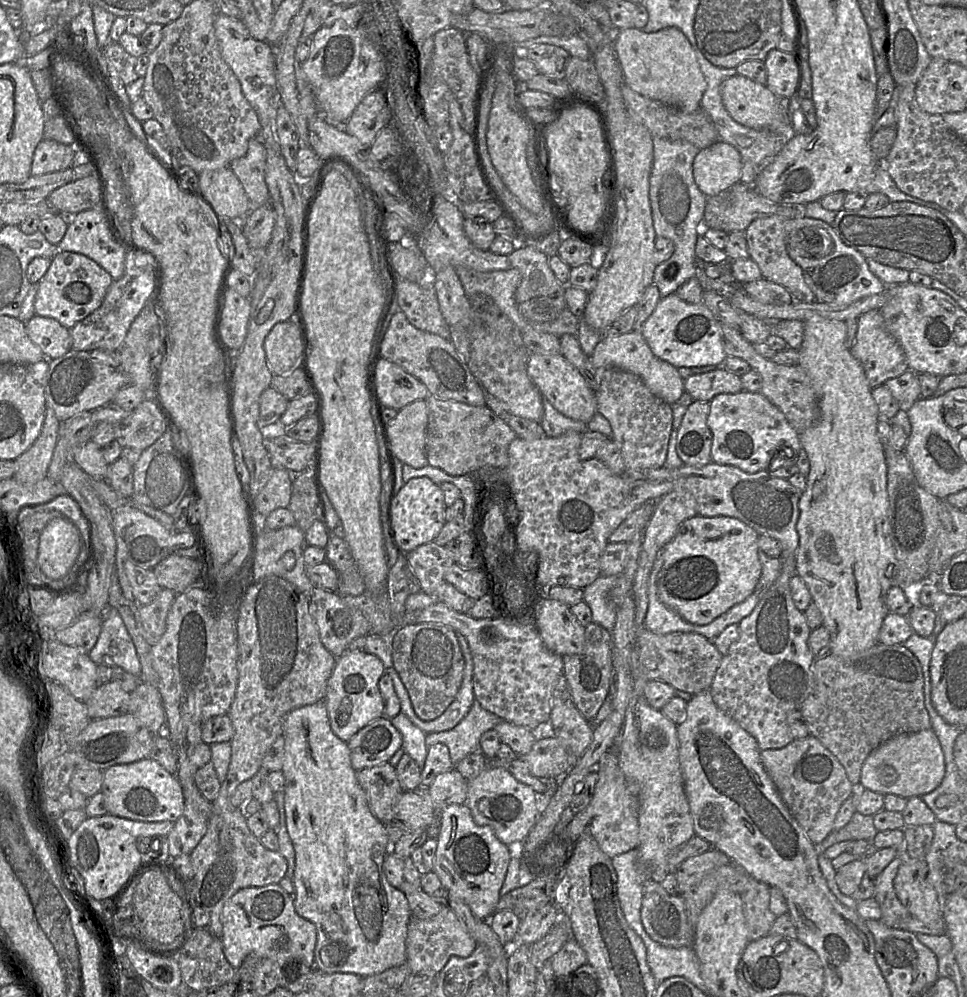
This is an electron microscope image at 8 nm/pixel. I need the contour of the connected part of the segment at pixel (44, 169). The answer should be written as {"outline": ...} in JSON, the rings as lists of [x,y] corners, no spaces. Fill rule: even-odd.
{"outline":[[[42,140],[35,148],[31,170],[32,176],[62,171],[74,165],[75,148],[54,140]]]}

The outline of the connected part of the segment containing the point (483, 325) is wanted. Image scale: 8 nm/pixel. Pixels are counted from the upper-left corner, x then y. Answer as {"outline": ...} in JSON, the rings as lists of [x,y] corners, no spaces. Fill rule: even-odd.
{"outline":[[[452,266],[442,268],[435,273],[435,291],[441,313],[450,326],[451,342],[469,366],[473,376],[484,391],[486,406],[505,421],[517,437],[534,441],[546,437],[542,428],[543,396],[528,375],[529,350],[526,348],[522,330],[487,295],[467,296],[457,271]]]}

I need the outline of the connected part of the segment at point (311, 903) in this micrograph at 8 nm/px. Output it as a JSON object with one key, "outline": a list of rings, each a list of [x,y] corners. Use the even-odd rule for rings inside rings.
{"outline":[[[324,700],[315,704],[303,706],[289,712],[283,722],[282,735],[285,739],[284,762],[282,772],[285,777],[285,817],[286,828],[295,852],[295,869],[292,882],[295,888],[293,895],[296,913],[312,922],[317,931],[317,941],[314,949],[314,966],[324,973],[353,973],[361,977],[379,974],[391,967],[406,962],[406,934],[411,920],[411,911],[404,893],[389,884],[383,872],[383,862],[389,852],[394,852],[395,843],[389,841],[386,825],[371,812],[364,790],[356,778],[350,760],[350,750],[347,742],[338,738],[331,730],[328,712]]]}

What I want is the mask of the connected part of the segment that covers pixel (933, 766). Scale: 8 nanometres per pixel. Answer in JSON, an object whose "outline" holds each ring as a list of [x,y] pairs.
{"outline":[[[932,728],[894,736],[874,749],[862,765],[860,784],[883,795],[893,794],[906,799],[922,797],[939,787],[946,765],[940,742]]]}

